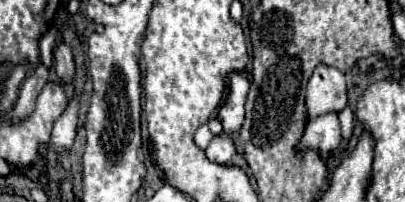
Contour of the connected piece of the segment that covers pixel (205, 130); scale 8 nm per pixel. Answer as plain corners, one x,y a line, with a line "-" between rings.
203,124
197,132
195,132
195,144
199,146
199,148
207,148
207,144
209,144
209,140
213,138
213,134
211,134
211,130
209,130
209,126
207,124

